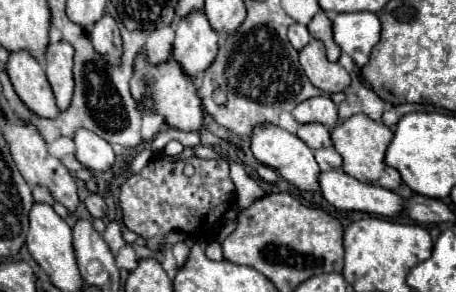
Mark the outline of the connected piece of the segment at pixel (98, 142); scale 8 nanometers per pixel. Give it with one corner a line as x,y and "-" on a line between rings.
77,129
73,141
75,141
75,157
83,167
97,173
111,171
115,163
115,153
103,137
95,135
89,129

